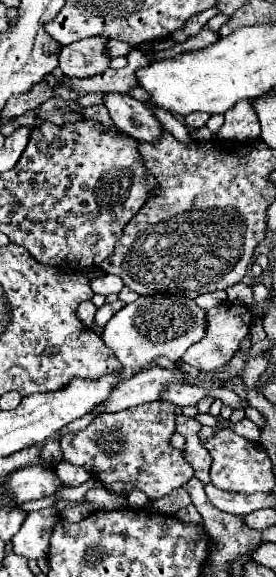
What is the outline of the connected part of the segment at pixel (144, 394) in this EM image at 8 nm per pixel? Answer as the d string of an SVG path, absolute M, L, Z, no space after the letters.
M145 369L139 375L133 375L133 379L125 379L125 383L117 383L113 387L109 399L105 403L99 403L91 413L117 413L129 407L137 407L141 403L149 403L159 399L163 385L167 381L179 381L185 379L183 371L167 371L167 369Z

